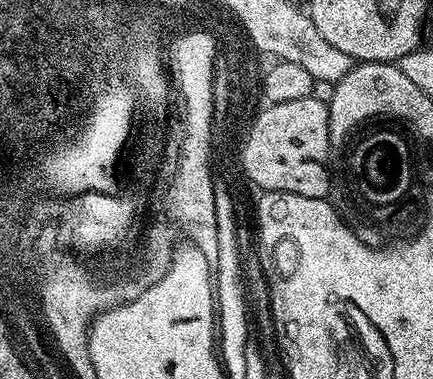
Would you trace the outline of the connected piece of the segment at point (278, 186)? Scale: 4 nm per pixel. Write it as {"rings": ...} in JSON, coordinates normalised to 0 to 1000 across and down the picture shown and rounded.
{"rings":[[[721,253],[707,261],[679,261],[670,272],[647,272],[647,282],[630,288],[624,277],[603,285],[580,311],[591,338],[582,364],[561,364],[564,409],[559,398],[559,456],[575,467],[600,504],[633,509],[677,509],[709,520],[755,522],[758,512],[758,280],[746,266]]]}

